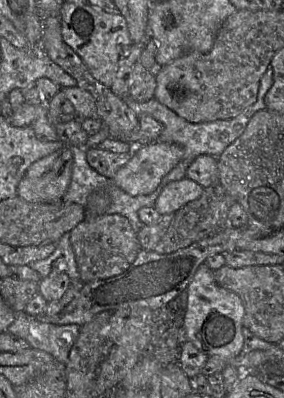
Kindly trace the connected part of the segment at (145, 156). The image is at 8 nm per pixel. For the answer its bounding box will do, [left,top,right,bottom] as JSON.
[112,141,184,196]

